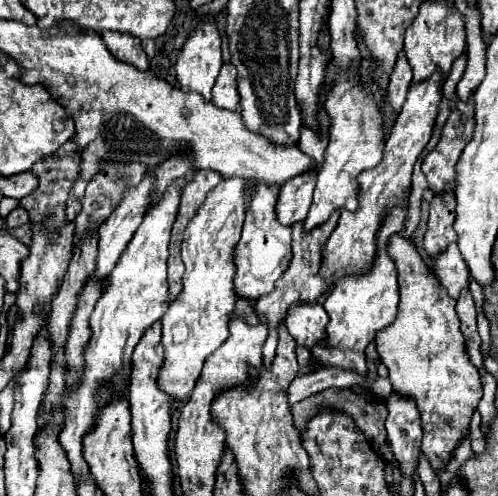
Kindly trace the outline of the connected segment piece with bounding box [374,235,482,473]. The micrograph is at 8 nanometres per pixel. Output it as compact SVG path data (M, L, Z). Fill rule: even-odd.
M402 235L390 237L388 255L398 269L400 303L394 323L376 333L374 341L380 361L388 367L394 391L416 401L424 429L422 453L440 473L448 453L456 449L456 441L470 429L470 419L482 399L482 383L464 349L464 335L454 311L456 301L444 293L444 285L432 277L416 247Z

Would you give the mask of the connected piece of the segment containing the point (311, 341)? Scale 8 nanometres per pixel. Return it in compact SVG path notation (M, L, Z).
M296 303L290 307L286 317L288 333L294 337L296 345L312 349L326 339L328 315L320 303Z

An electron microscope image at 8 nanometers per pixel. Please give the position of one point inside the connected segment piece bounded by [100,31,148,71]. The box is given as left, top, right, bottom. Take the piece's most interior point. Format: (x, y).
(125, 47)

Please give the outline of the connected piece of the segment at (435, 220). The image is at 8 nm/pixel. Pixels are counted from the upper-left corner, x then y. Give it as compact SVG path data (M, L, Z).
M444 193L442 197L436 195L430 203L430 219L428 229L424 235L424 249L430 257L438 257L444 253L448 243L456 241L454 219L456 219L456 199L454 193Z

